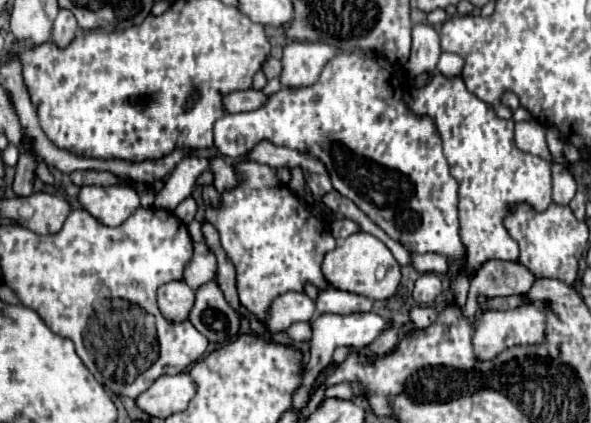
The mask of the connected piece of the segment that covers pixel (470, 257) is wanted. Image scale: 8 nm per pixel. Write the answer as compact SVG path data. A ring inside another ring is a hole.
M436 71L426 87L410 91L406 103L416 115L434 117L442 135L450 175L458 181L458 221L466 253L462 259L448 259L448 281L462 271L472 279L474 273L492 259L516 261L518 243L506 231L504 219L510 213L510 207L524 203L536 211L546 211L552 203L550 163L520 151L514 143L514 121L500 119L494 113L494 107L466 91L460 77L446 79Z

